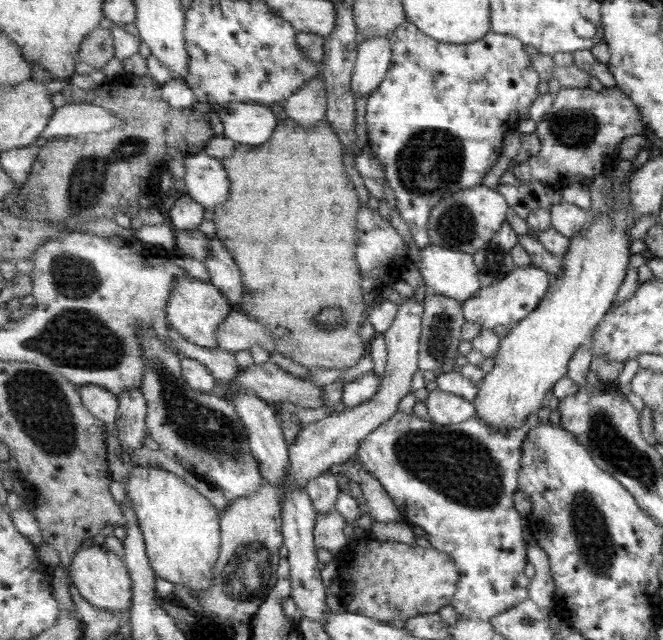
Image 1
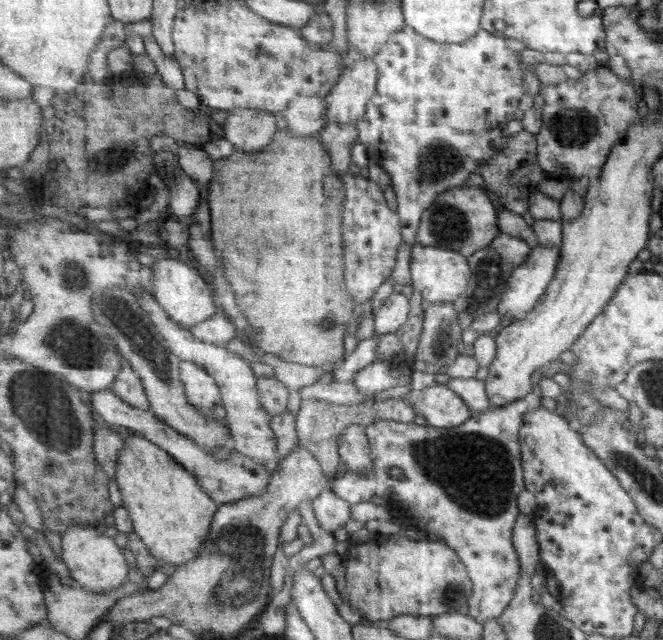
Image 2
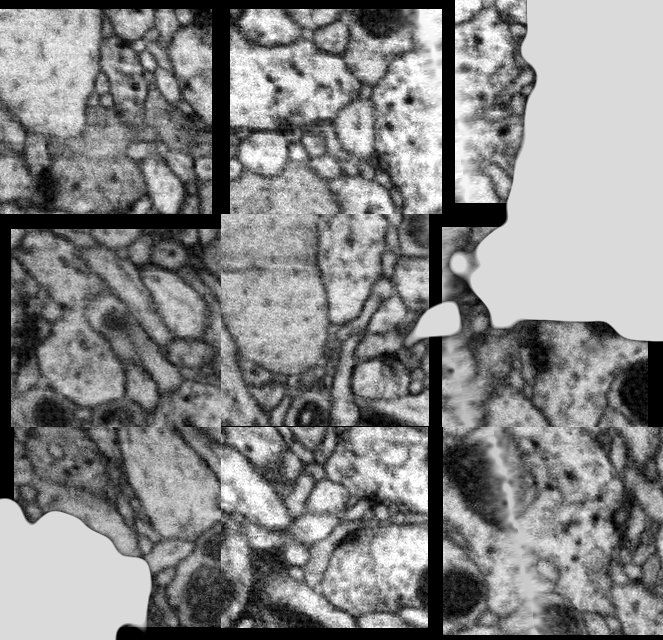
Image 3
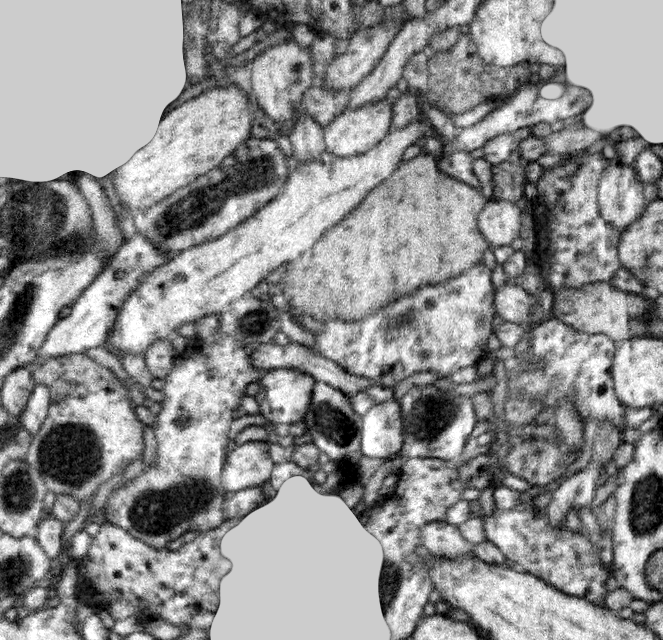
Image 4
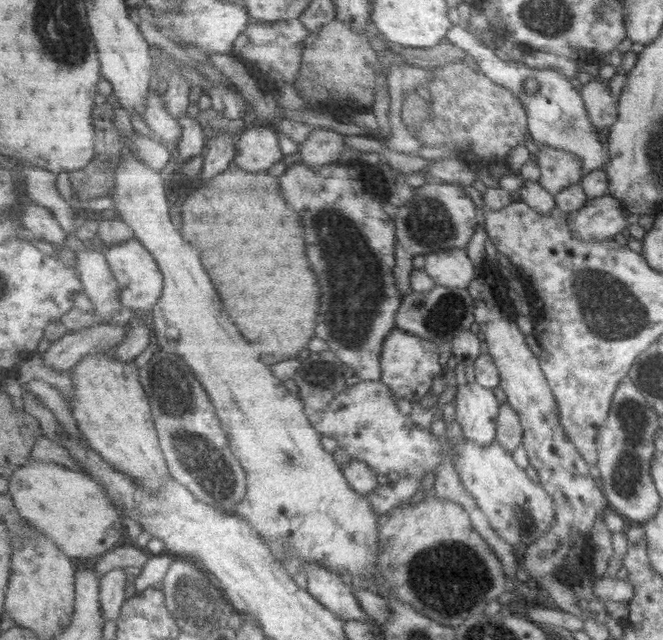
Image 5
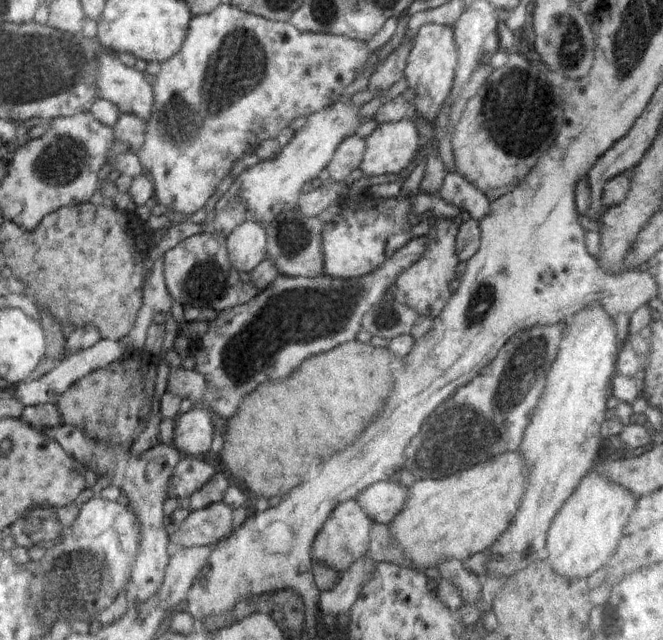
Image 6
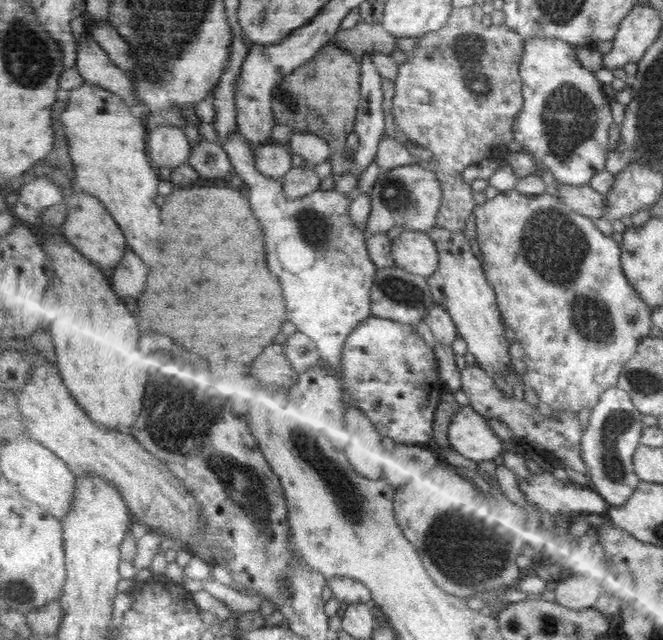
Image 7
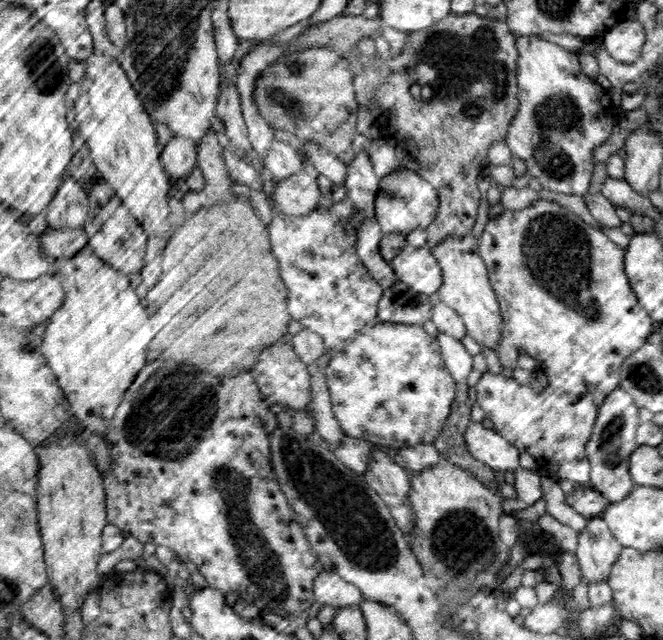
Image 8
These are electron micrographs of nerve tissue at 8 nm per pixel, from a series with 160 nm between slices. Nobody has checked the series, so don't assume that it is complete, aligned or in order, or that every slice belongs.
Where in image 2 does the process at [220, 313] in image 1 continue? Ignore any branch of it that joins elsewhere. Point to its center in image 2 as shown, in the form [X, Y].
[185, 295]

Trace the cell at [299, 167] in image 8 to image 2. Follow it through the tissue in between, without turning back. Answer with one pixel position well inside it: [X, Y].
[253, 131]

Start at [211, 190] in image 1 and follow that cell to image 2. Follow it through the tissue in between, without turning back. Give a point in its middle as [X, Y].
[200, 165]

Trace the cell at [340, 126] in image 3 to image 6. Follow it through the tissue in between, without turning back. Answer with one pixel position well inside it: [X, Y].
[191, 383]

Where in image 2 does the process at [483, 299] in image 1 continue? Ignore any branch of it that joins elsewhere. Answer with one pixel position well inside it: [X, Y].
[529, 284]

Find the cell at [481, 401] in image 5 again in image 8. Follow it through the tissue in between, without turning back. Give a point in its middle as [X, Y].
[487, 445]

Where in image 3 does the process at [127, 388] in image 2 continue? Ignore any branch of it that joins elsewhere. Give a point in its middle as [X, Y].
[142, 387]

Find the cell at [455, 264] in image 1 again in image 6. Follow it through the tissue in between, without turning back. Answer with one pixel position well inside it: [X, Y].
[246, 243]

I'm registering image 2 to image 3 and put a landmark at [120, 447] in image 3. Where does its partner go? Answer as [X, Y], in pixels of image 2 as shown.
[105, 452]

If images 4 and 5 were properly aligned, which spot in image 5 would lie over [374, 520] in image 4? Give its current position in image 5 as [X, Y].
[543, 293]

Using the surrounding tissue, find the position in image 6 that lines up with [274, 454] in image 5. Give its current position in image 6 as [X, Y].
[481, 324]

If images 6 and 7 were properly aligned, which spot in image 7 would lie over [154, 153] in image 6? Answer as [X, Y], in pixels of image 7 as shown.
[541, 209]

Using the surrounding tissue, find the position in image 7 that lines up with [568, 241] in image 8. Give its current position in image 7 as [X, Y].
[560, 236]

